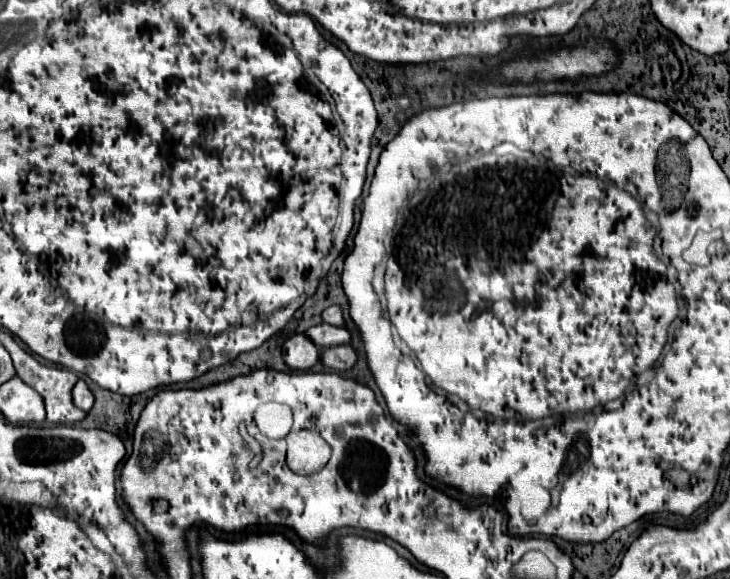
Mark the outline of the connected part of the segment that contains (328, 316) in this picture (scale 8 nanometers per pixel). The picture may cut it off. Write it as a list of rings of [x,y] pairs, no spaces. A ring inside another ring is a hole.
[[[331,306],[327,310],[321,312],[321,318],[325,324],[333,324],[333,326],[341,326],[343,324],[343,312],[339,306]]]

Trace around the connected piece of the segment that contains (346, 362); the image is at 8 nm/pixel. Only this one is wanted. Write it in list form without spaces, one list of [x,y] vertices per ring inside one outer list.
[[[347,344],[331,346],[331,348],[321,350],[321,364],[327,366],[327,368],[333,368],[333,370],[339,370],[339,372],[351,370],[355,360],[357,360],[355,350],[351,346],[347,346]]]

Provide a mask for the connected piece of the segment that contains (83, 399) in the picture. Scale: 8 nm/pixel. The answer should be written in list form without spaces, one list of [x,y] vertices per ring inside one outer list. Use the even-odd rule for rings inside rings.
[[[79,380],[73,388],[73,402],[83,412],[89,412],[91,406],[93,406],[93,394],[91,394],[91,390],[87,388],[87,384],[83,380]]]

